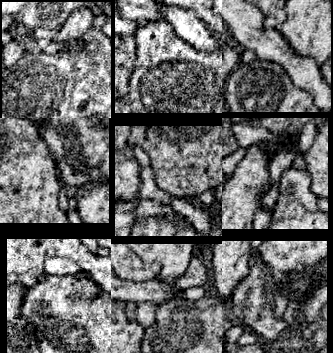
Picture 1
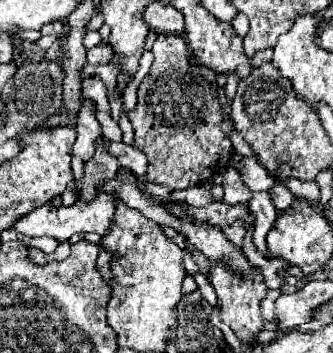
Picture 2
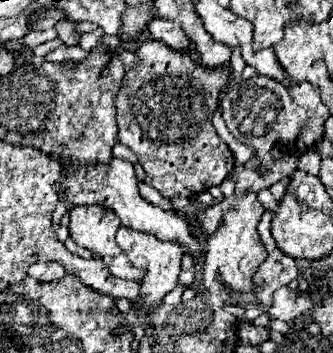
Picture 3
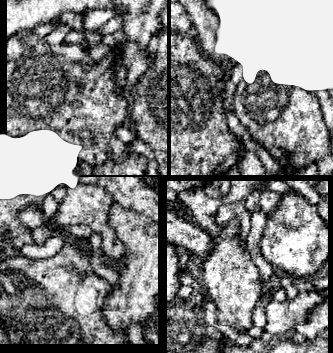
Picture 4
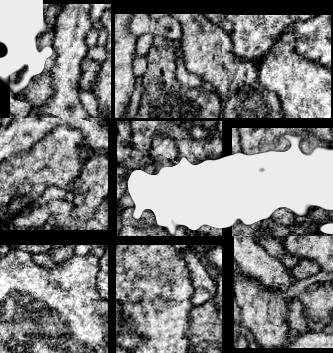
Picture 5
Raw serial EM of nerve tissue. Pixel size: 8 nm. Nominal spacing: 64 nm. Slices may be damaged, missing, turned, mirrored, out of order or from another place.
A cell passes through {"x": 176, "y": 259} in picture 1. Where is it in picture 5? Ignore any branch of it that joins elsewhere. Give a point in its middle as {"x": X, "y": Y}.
{"x": 146, "y": 273}

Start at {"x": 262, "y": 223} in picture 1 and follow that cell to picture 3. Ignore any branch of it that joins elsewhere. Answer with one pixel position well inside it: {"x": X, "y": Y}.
{"x": 265, "y": 197}

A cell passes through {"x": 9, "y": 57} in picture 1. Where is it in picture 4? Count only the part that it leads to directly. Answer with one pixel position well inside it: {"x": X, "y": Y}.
{"x": 14, "y": 50}

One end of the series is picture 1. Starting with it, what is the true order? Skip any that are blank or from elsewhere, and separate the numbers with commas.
1, 3, 4, 2, 5

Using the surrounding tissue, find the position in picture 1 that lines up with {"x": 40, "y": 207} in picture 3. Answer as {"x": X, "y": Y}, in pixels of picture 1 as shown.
{"x": 44, "y": 185}

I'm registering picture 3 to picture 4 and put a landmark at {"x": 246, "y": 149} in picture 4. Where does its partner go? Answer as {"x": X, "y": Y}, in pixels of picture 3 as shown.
{"x": 236, "y": 161}

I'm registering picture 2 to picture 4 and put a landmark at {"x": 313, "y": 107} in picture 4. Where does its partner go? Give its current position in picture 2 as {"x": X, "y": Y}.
{"x": 309, "y": 109}

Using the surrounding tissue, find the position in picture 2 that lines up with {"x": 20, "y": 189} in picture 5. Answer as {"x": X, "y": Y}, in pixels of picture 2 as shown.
{"x": 15, "y": 191}

